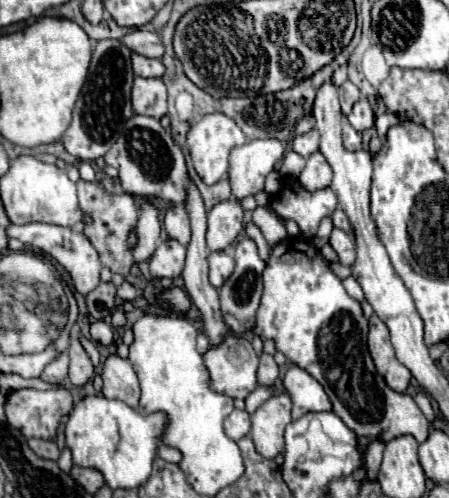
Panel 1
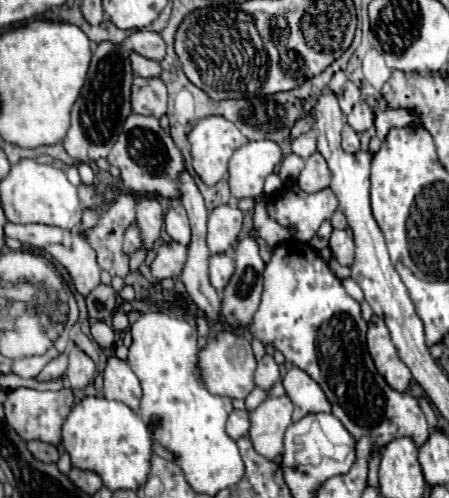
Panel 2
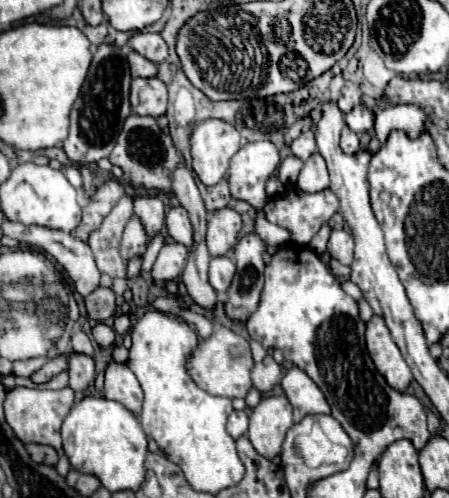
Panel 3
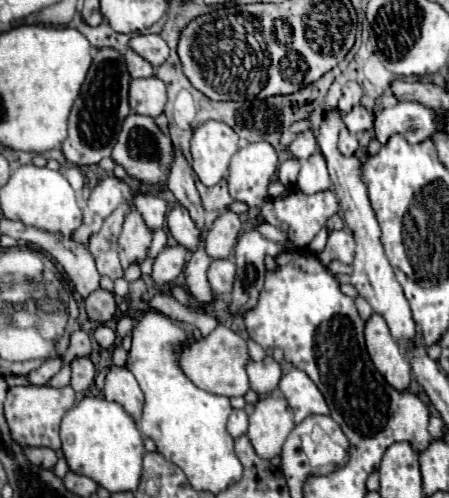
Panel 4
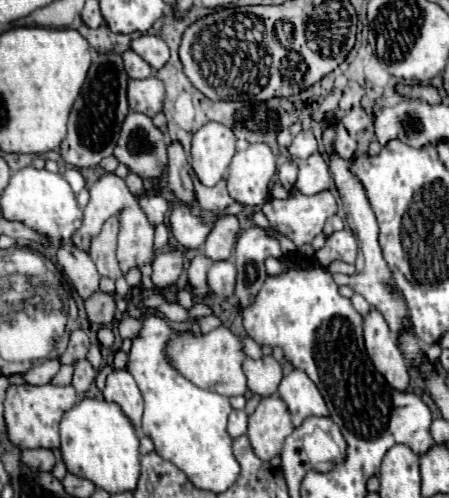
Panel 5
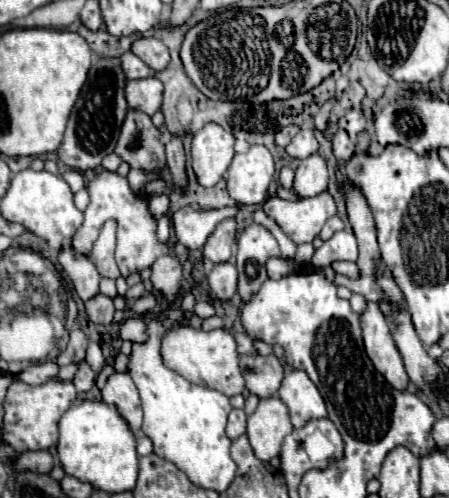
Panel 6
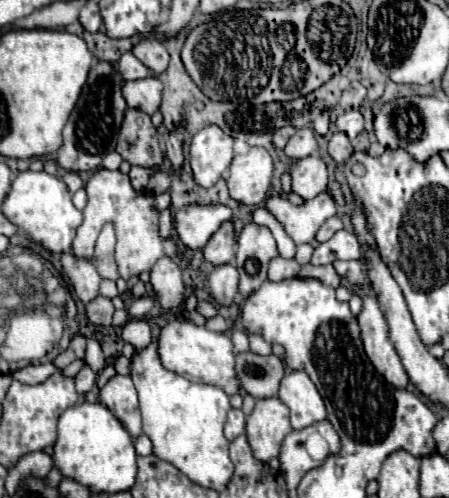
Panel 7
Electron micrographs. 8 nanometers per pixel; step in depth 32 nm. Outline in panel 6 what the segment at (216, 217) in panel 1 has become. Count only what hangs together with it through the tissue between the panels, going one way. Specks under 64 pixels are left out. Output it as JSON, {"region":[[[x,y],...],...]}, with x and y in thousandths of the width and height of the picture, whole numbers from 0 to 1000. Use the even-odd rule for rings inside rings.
{"region":[[[521,438],[494,442],[481,454],[481,466],[472,466],[472,474],[463,474],[459,490],[454,490],[454,518],[486,530],[486,526],[508,526],[517,518],[521,494],[526,494],[526,466],[530,466],[530,450]]]}

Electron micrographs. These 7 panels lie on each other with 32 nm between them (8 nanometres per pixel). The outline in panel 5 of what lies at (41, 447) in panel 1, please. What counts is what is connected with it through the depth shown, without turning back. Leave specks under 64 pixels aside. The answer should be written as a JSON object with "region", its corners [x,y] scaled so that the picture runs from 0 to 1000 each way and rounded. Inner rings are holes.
{"region":[[[62,900],[62,904],[49,908],[49,924],[62,936],[85,940],[85,944],[102,944],[102,948],[111,948],[120,940],[120,928],[125,928],[120,908],[107,904],[107,900],[76,900],[76,904]]]}

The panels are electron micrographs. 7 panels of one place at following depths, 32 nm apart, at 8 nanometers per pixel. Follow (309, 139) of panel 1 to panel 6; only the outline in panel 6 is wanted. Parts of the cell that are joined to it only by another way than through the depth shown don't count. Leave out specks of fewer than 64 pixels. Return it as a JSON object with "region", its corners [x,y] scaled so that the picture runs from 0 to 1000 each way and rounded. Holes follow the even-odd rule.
{"region":[[[673,257],[637,293],[637,305],[646,309],[646,317],[659,317],[659,321],[677,321],[690,309],[708,305],[708,285],[699,277],[699,265],[690,257]]]}

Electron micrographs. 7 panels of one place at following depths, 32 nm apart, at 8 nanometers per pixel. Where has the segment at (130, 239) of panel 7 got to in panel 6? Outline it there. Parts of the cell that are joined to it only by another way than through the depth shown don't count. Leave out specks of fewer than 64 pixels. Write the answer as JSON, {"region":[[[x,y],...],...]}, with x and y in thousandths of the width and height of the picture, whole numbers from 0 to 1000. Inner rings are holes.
{"region":[[[227,345],[218,349],[200,369],[196,369],[196,390],[200,390],[200,406],[187,422],[187,446],[169,466],[169,486],[160,478],[160,490],[169,498],[169,506],[178,510],[200,510],[209,482],[223,470],[227,450],[241,438],[254,438],[261,448],[261,496],[256,500],[256,516],[263,528],[263,538],[272,546],[272,554],[281,558],[290,546],[298,542],[321,542],[339,530],[339,522],[347,522],[352,514],[383,506],[379,494],[356,494],[347,486],[347,442],[330,430],[325,406],[316,394],[303,394],[281,357],[263,353],[258,345]]]}

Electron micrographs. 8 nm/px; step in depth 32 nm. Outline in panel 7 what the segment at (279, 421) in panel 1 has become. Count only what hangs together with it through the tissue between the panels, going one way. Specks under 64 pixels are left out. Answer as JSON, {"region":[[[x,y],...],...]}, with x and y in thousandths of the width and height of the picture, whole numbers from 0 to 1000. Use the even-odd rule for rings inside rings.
{"region":[[[624,799],[575,803],[566,827],[548,843],[548,876],[566,916],[579,928],[597,928],[624,912],[624,896],[637,871],[650,867],[641,815]]]}

